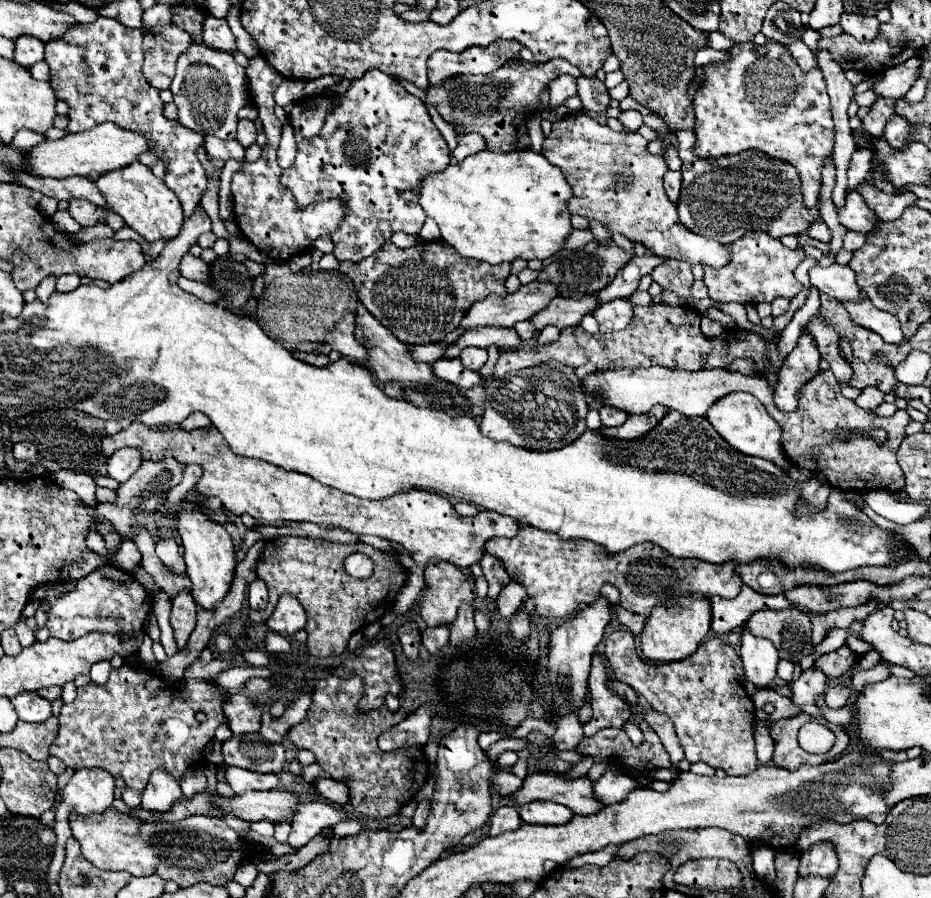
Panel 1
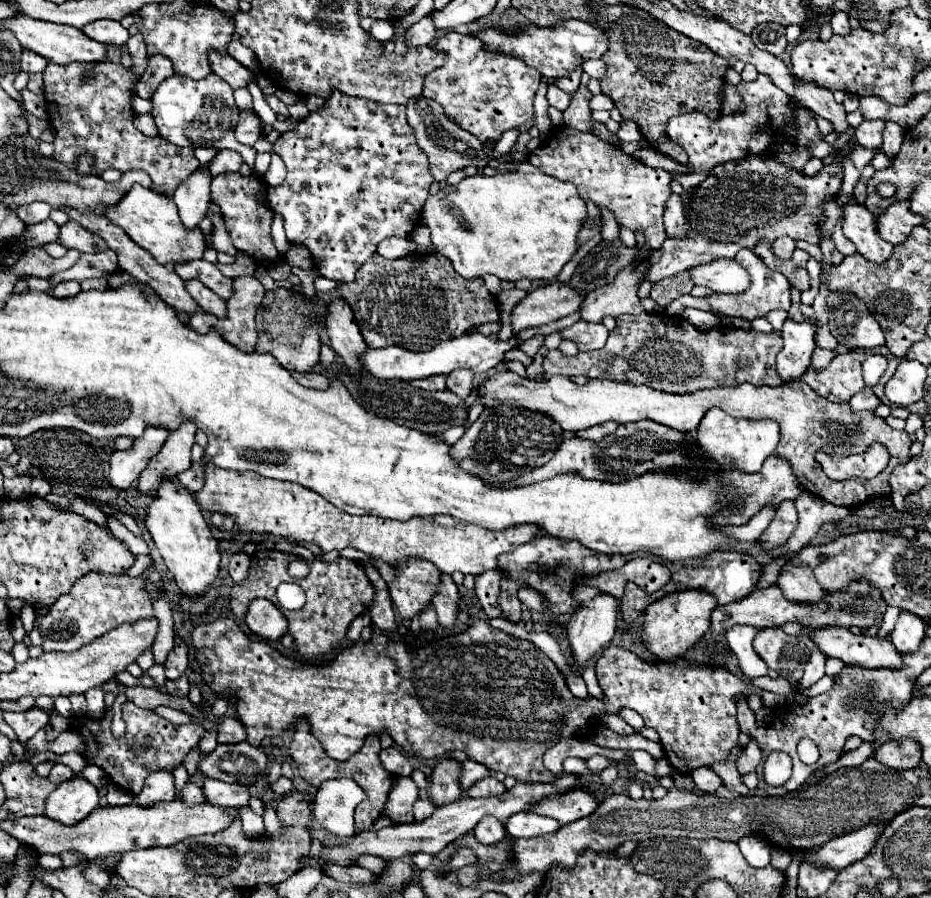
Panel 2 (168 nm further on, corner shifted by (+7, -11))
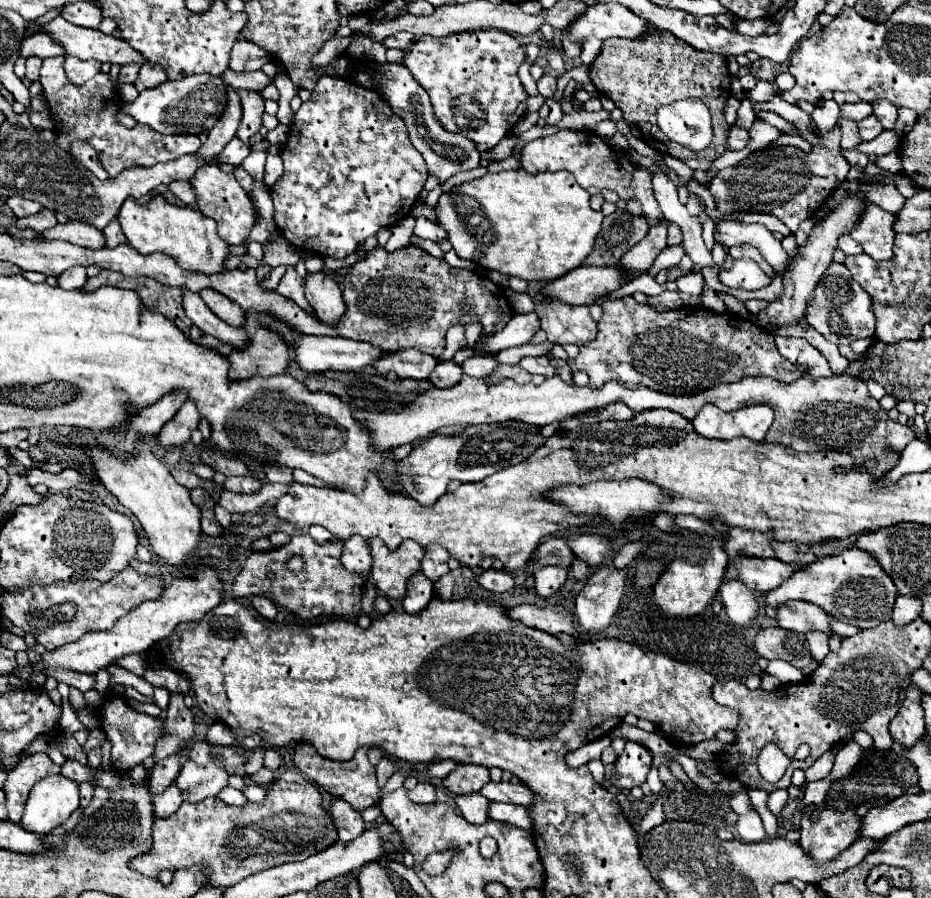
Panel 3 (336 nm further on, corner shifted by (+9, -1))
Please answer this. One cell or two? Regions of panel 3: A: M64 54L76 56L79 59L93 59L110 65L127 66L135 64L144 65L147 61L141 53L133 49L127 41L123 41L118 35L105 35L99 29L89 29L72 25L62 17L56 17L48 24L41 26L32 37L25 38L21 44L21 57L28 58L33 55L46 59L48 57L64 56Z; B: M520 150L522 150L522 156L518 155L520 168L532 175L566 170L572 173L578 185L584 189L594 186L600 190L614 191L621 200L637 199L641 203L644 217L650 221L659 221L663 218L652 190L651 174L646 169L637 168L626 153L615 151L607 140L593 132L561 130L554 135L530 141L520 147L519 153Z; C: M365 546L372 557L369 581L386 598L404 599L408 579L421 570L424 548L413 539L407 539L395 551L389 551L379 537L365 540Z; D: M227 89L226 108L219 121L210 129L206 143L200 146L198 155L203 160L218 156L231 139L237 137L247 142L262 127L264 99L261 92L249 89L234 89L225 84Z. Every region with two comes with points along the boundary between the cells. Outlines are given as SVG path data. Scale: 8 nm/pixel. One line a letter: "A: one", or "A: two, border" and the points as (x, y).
A: two, border (40, 29), (57, 40), (62, 45), (65, 53)
B: one
C: one
D: two, border (238, 90), (237, 95), (242, 112), (235, 132), (236, 136)

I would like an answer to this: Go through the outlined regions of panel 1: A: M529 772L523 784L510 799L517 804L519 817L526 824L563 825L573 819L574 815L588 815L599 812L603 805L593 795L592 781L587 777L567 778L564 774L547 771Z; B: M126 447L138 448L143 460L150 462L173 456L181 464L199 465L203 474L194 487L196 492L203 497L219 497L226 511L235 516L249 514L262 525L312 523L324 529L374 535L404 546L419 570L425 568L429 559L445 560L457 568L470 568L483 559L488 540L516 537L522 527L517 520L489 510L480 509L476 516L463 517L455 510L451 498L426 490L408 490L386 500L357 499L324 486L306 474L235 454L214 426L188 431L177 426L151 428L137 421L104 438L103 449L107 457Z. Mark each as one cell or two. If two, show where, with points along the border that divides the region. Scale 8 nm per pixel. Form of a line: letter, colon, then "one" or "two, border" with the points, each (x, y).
A: two, border (518, 807), (523, 803), (536, 799), (548, 800), (568, 807), (574, 814)
B: one

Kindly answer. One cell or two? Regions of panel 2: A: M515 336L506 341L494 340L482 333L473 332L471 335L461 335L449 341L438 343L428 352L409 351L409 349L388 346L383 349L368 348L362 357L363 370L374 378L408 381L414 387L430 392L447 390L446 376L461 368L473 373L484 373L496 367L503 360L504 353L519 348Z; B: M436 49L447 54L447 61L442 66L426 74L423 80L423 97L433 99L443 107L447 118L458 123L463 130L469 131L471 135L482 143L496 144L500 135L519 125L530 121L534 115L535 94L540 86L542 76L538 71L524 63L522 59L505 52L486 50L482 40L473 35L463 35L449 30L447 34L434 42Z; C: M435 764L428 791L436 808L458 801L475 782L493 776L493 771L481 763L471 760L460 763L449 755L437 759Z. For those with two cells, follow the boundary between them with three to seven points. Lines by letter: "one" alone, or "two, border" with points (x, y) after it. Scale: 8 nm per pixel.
A: two, border (445, 376), (440, 373), (409, 381)
B: one
C: two, border (462, 763), (458, 781), (459, 786), (464, 792)

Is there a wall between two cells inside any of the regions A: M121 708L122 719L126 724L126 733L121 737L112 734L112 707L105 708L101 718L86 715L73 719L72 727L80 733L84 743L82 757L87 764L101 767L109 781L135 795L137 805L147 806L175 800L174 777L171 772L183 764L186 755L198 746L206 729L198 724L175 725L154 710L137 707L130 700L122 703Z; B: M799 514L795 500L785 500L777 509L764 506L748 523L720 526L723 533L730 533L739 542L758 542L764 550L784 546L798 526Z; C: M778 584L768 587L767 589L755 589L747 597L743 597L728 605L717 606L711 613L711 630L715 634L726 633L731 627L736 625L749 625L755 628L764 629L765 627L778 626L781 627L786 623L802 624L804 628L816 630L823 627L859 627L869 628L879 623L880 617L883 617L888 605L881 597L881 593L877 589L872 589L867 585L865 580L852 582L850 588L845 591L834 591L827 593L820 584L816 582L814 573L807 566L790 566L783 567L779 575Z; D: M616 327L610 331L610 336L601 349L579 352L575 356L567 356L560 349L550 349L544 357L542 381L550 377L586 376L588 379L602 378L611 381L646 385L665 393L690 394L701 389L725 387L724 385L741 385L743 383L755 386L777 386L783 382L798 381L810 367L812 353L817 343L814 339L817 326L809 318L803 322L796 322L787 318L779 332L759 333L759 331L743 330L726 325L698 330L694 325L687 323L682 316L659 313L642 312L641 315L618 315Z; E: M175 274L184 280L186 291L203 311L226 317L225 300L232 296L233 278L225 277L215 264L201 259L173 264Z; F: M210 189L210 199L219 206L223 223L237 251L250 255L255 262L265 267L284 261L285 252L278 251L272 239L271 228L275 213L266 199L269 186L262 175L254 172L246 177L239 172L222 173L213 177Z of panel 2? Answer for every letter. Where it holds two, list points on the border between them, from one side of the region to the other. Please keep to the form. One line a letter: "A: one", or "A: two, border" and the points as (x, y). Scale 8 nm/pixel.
A: two, border (170, 772), (161, 769), (152, 770), (144, 779), (137, 796)
B: two, border (777, 509), (769, 524), (760, 534), (758, 541)
C: two, border (776, 586), (786, 598), (804, 604), (815, 604), (827, 593)
D: two, border (779, 331), (782, 345), (775, 356), (775, 371), (782, 382)
E: two, border (184, 280), (197, 278), (224, 300)
F: one

